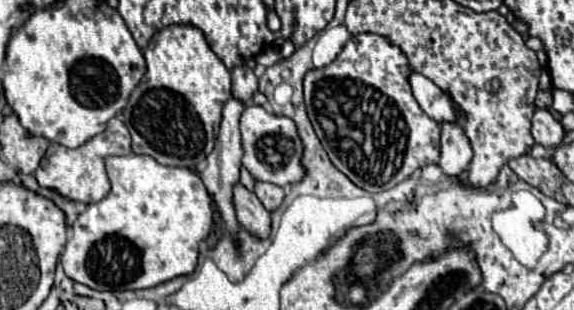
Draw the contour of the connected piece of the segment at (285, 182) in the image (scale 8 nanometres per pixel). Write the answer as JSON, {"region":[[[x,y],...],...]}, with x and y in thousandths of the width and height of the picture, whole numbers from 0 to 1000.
{"region":[[[432,335],[425,348],[425,368],[418,374],[418,426],[422,426],[422,471],[425,471],[422,535],[439,561],[443,581],[470,587],[495,606],[523,587],[533,568],[533,548],[526,535],[530,471],[509,381],[481,374],[463,361],[456,342]]]}

